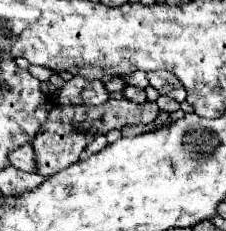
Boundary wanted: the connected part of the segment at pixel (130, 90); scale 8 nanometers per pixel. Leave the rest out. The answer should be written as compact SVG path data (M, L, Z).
M128 85L122 93L126 95L126 99L130 99L130 101L134 101L134 103L146 103L146 101L148 101L144 89L140 89L140 87L132 87L132 85Z

